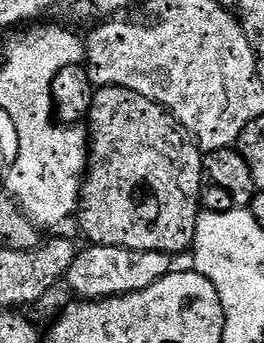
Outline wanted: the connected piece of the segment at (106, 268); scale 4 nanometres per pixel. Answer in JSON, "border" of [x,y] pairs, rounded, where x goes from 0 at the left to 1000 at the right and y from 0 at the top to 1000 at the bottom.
{"border":[[[337,711],[333,726],[307,723],[280,767],[265,767],[250,831],[288,851],[303,872],[375,872],[386,866],[455,866],[470,854],[530,854],[553,837],[598,825],[636,796],[655,793],[655,752],[598,732],[492,732],[462,720],[402,720]]]}

